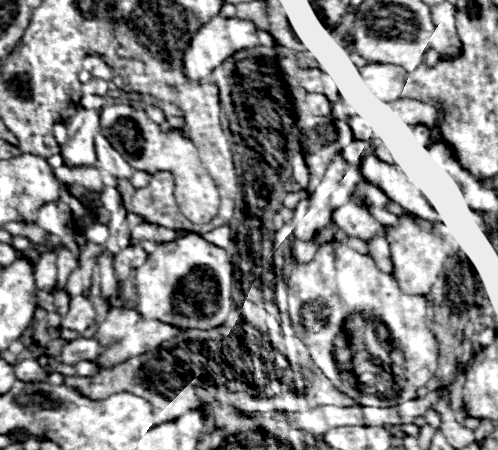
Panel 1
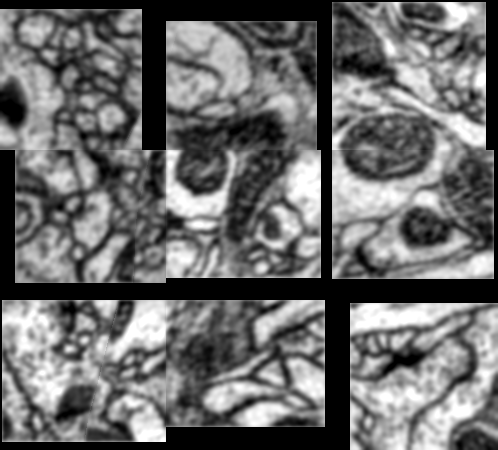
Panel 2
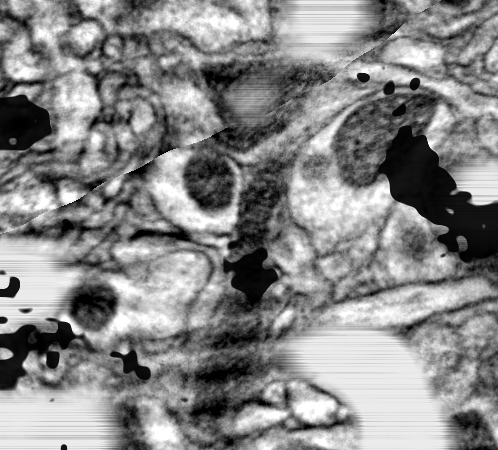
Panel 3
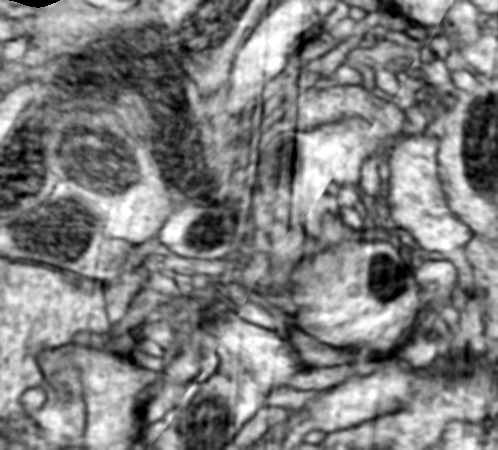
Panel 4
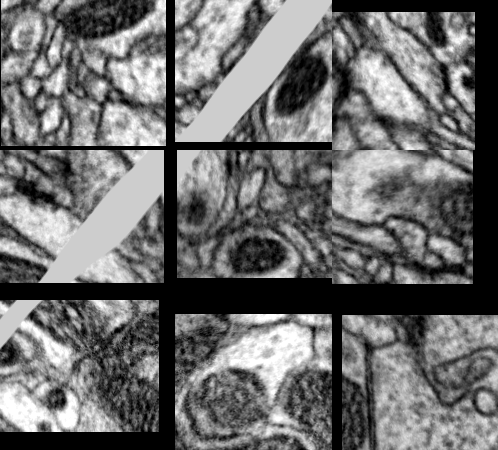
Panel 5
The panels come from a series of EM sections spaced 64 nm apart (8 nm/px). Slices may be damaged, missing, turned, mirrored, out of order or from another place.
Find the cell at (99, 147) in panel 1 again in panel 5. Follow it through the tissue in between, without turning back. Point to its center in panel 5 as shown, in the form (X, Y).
(274, 1)

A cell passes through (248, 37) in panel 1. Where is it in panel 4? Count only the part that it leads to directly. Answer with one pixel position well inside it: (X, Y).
(358, 398)

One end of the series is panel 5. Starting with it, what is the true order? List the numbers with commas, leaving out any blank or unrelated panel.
5, 4, 2, 3, 1

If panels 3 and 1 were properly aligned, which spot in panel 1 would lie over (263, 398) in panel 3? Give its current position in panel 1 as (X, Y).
(308, 96)

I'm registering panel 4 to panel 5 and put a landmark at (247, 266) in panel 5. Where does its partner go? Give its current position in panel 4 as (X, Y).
(210, 213)

